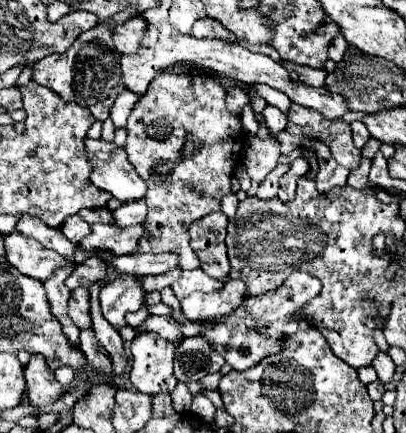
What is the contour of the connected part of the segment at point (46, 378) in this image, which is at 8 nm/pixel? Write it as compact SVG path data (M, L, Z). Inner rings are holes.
M31 357L29 365L25 367L25 381L27 397L33 407L53 405L65 395L65 387L55 379L43 357Z

